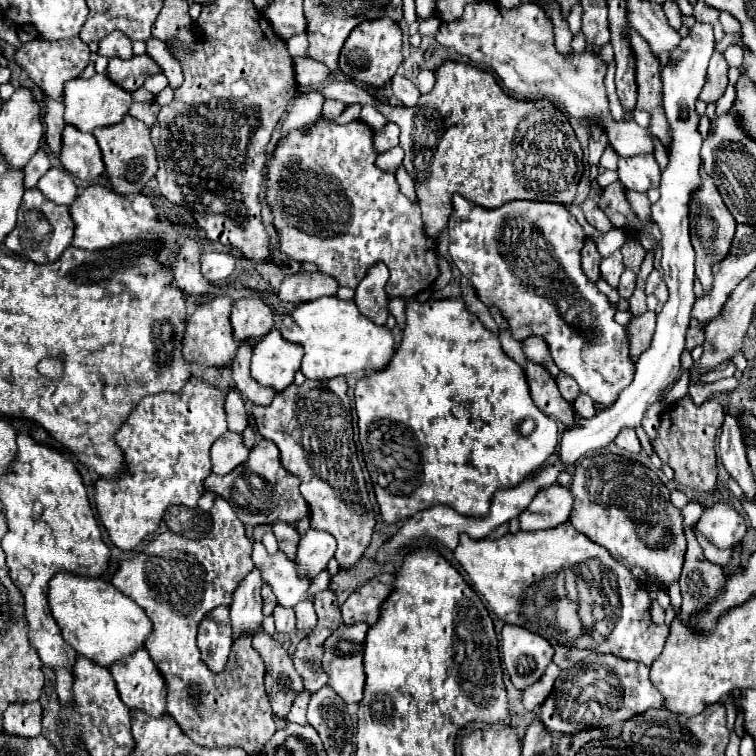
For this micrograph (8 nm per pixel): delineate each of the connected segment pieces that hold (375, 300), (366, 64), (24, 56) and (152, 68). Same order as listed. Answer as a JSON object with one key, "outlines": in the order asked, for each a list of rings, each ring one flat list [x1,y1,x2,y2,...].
{"outlines":[[[376,263,362,283,356,287,354,301,358,309,374,319,374,323,384,325,388,317,388,293,386,293,386,281,388,281,388,267,384,263]],[[370,19,360,23,346,39,346,47,342,47,340,69,352,79,358,79,370,87,384,87,396,73,402,63,402,31,398,23,392,19]],[[32,39,28,41,24,47,18,49,16,53,16,63,26,69,26,73,30,75,30,79,42,87,42,91,54,99,54,101,62,101,62,89,64,83,70,79,80,77,80,73,86,69,90,61,90,49,86,43,82,43,80,39,60,39,60,41,44,41,44,39]],[[136,55,132,59,112,57,106,73,110,73,110,79,114,79,114,83,126,87,126,91,136,91,144,85,146,77,162,73,162,69,150,55]]]}

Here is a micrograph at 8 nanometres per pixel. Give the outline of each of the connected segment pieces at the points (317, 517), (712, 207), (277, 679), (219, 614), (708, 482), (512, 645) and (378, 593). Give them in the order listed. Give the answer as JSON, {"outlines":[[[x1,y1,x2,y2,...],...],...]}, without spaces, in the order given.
{"outlines":[[[344,377,324,379,324,381,304,381,304,385,290,385,282,393,278,393,268,407,252,407,254,423,262,437,276,443,280,449,282,465,292,471,300,481,300,493,310,503,310,523,314,529,328,531,336,537,338,549,336,549,336,561,340,567,352,567,364,553,364,549,370,543,372,531,374,531,374,511,372,503,368,499,366,481,362,467,358,463,356,445,352,439,352,409,350,409,350,397,346,393,346,381]],[[702,171,702,189,694,197,696,199,692,201,692,207,690,207,690,237,692,237,692,247,696,251,696,277,700,279,704,291,710,291,714,283,712,265,726,259,726,255,730,255,732,239,736,233,736,221,726,209,712,179,704,171]],[[262,627,254,633,252,645,262,655,268,671,266,671,266,691,270,695,276,717,286,719,286,711,290,711,290,699,298,691,302,691,302,677,296,673,288,651,270,637]],[[216,607,200,623,198,629,198,647,202,659,208,663,212,671,222,671,228,661,228,653,232,647,232,627,228,607]],[[690,397,680,399,676,405,670,405,662,415,662,427,658,439,654,439,654,449,660,459,674,469,676,483,682,487,694,487,698,491,712,491,716,487,716,431,722,425,724,407,716,399,708,399,700,407,692,403]],[[504,625,502,629,502,665,508,671,516,689,526,689,536,683,548,663,554,657,554,649,546,639,526,631,524,627]],[[370,579,362,587,358,587,346,601,340,605,342,619,346,625,366,621,368,625,374,625,380,619,382,605,390,597,392,587,380,583,378,579]]]}

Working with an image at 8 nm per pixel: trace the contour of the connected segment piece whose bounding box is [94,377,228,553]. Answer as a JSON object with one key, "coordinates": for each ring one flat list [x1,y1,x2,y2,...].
{"coordinates":[[190,377,178,393,142,399,116,435,130,473,122,479,96,481,94,499,100,521,120,551,138,549,160,527,168,505,197,507,198,499,206,493,204,479,212,473,210,447,226,429,224,393,208,381]]}

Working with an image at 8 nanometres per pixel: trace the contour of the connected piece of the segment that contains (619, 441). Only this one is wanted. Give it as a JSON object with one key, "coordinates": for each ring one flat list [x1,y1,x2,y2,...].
{"coordinates":[[632,429,622,431,622,433,614,439,614,445,620,447,620,449,626,449,626,451,630,451,630,453,638,453,638,451,640,451,638,435,636,435]]}

